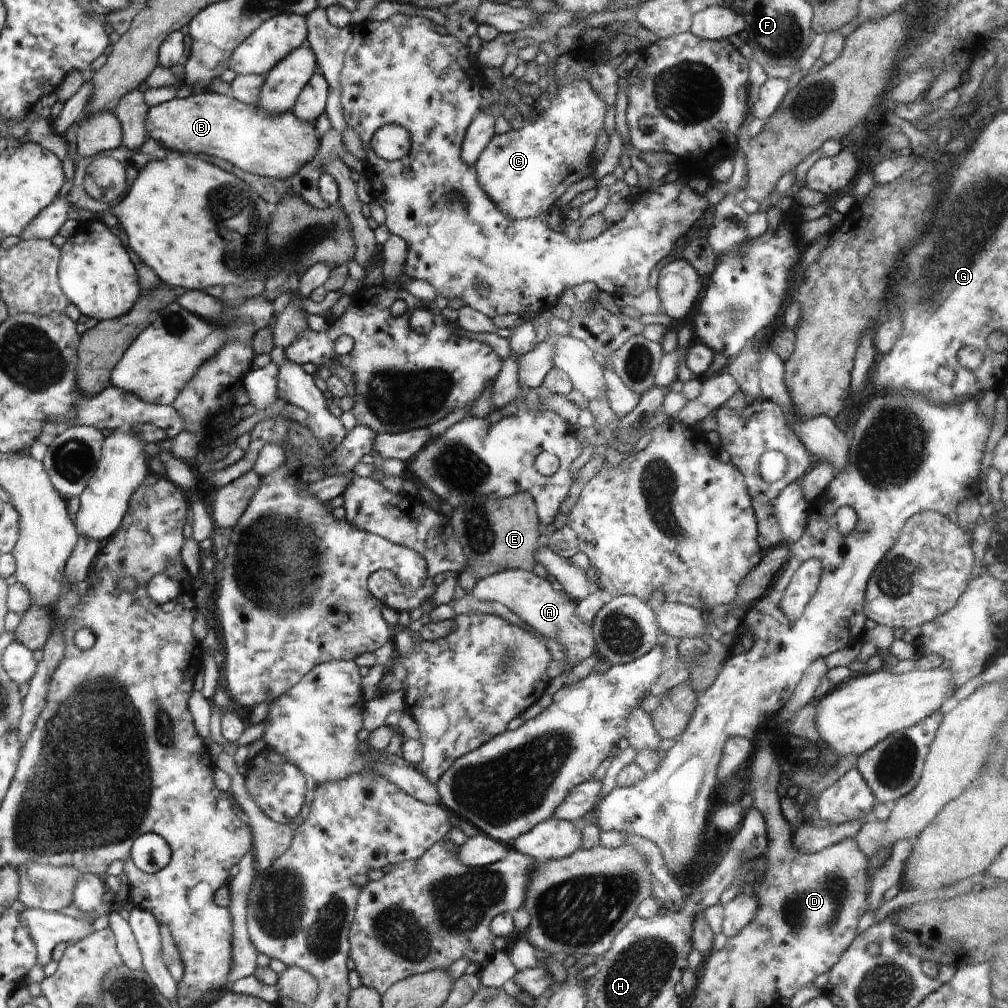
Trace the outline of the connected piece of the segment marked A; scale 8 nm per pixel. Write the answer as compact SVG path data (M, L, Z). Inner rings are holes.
M522 569L503 570L479 579L474 589L468 593L484 602L500 602L536 632L550 640L556 640L566 652L571 667L595 654L596 644L591 626L576 616L577 603L563 591L555 591L552 583L533 572Z

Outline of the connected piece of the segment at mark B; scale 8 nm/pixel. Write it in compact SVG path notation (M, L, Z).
M204 91L192 93L186 98L165 101L154 107L149 107L146 116L146 132L148 137L158 140L168 150L191 155L211 156L231 162L244 172L258 176L284 180L298 173L298 170L310 162L319 148L319 138L314 130L315 125L306 124L294 116L293 111L278 114L274 118L266 116L255 105L244 104L229 95Z

